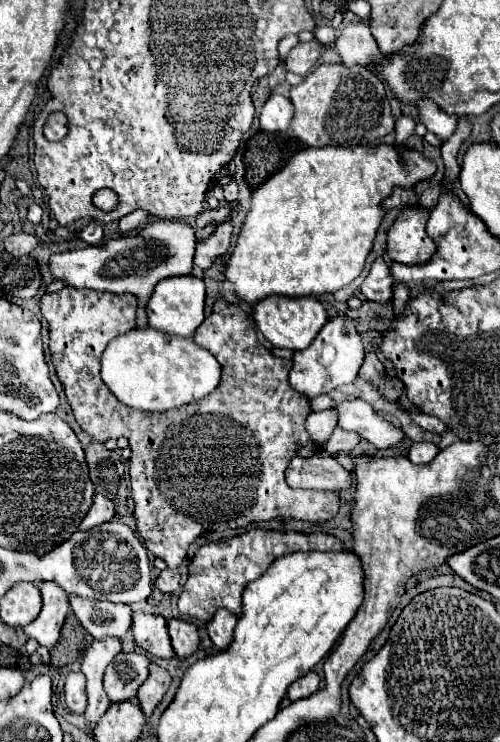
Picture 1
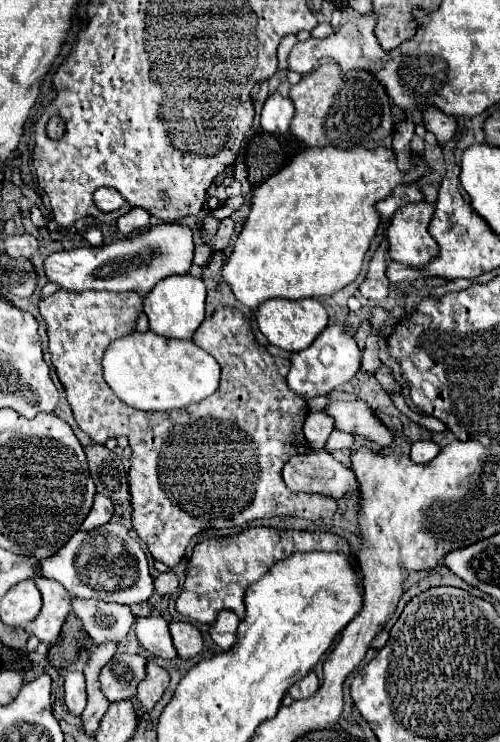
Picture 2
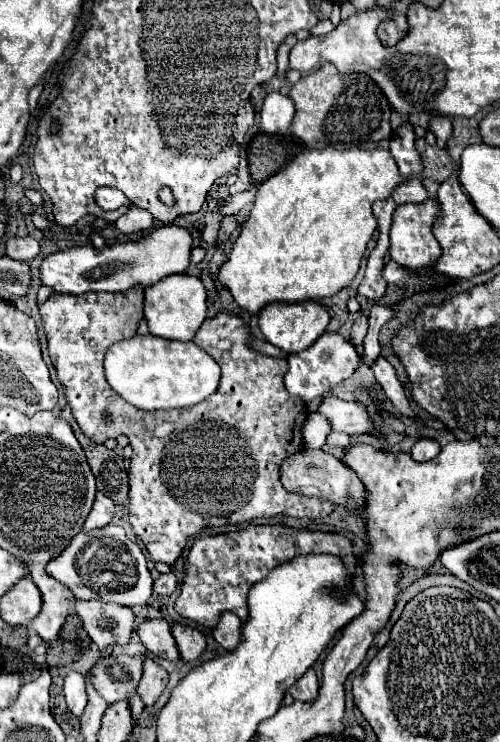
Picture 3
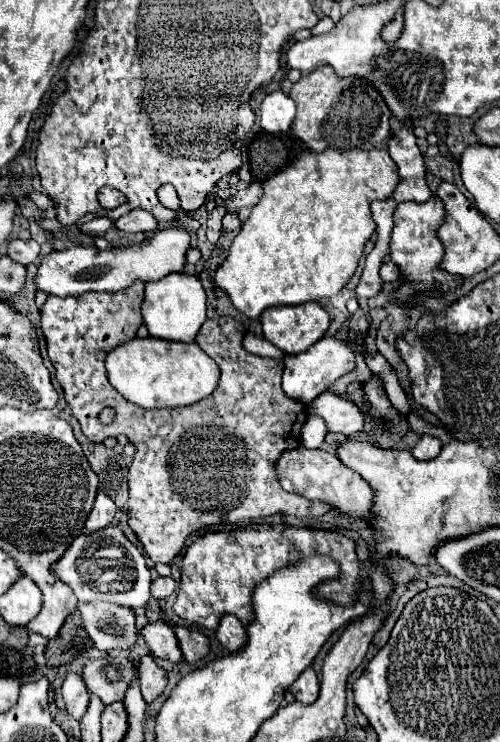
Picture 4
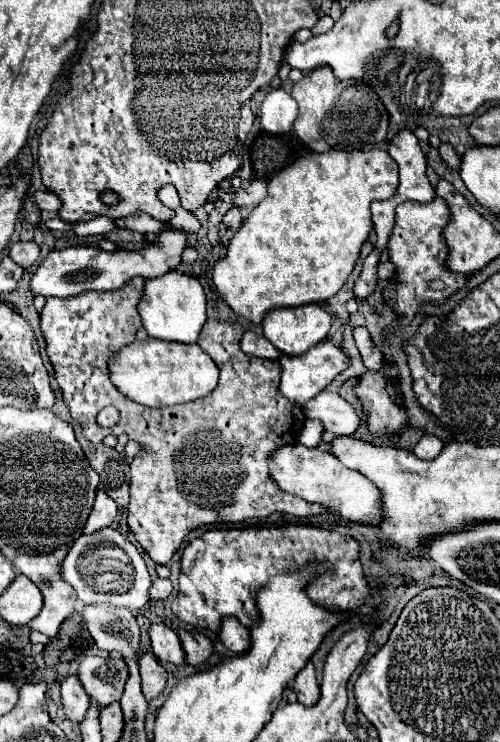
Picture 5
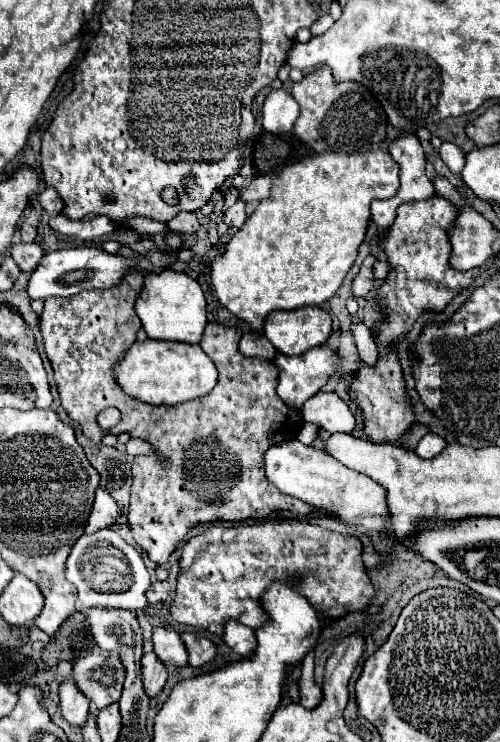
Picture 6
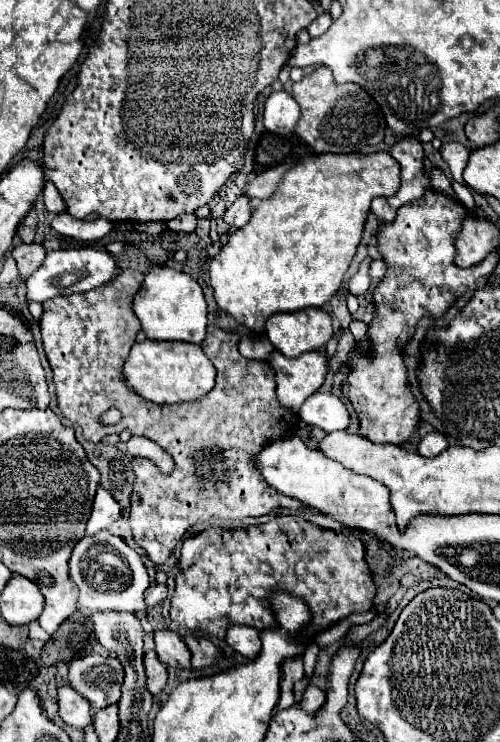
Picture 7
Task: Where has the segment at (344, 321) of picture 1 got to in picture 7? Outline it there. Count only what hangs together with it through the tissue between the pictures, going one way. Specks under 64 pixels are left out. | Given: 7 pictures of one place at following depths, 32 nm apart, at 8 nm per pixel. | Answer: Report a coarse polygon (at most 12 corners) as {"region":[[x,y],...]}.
{"region":[[322,350],[266,362],[276,374],[276,396],[290,412],[322,386]]}

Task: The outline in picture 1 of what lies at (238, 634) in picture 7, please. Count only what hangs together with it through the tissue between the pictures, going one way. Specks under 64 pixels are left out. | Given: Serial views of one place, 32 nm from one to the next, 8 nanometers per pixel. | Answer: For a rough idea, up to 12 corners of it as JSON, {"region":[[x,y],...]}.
{"region":[[218,610],[208,622],[208,636],[226,650],[234,640],[238,618]]}

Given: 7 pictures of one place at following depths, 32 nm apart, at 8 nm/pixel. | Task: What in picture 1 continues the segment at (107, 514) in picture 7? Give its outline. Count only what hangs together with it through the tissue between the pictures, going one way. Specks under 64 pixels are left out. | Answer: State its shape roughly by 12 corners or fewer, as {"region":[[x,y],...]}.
{"region":[[96,494],[92,508],[80,524],[90,530],[114,516],[114,502]]}

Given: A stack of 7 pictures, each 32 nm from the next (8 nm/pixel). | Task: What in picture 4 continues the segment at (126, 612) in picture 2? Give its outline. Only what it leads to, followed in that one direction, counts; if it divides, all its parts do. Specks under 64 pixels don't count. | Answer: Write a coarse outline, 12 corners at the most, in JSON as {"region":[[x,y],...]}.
{"region":[[108,602],[78,606],[98,650],[130,650],[134,612]]}

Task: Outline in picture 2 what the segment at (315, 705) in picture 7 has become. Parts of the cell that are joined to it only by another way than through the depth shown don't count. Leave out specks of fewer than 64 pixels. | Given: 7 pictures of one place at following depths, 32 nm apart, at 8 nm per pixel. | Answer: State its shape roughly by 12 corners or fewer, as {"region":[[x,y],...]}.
{"region":[[310,670],[290,690],[294,700],[312,698],[318,692],[318,676]]}

